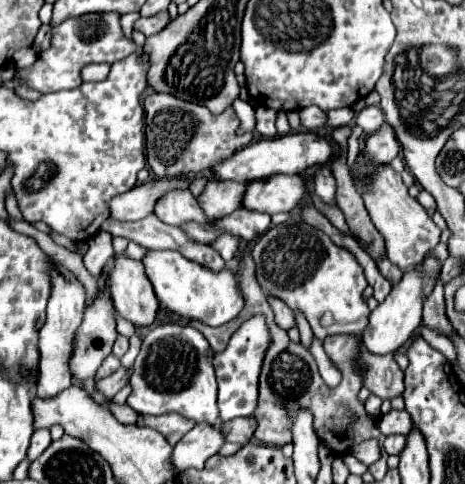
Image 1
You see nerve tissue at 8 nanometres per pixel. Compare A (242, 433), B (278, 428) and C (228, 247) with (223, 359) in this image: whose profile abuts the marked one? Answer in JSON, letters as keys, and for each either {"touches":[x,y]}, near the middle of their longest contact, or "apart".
{"A":{"touches":[237,417]},"B":{"touches":[264,353]},"C":"apart"}

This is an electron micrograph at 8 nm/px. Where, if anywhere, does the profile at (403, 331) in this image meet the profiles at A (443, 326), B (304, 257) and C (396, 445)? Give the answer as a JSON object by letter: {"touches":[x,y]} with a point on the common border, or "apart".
{"A":{"touches":[423,298]},"B":{"touches":[366,325]},"C":"apart"}

